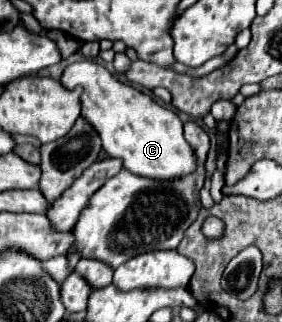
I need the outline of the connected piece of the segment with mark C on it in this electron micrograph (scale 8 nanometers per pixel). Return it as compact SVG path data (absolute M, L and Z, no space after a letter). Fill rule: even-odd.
M91 60L69 64L59 82L67 90L81 88L81 116L97 130L107 156L121 158L127 170L157 180L179 178L193 172L195 154L183 138L183 122L173 110L161 106L127 82L113 78L103 64Z

